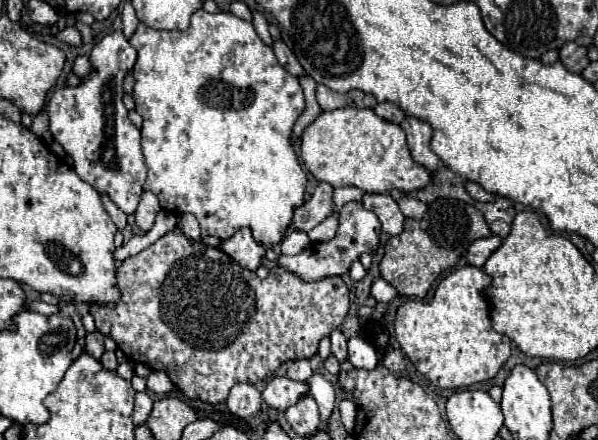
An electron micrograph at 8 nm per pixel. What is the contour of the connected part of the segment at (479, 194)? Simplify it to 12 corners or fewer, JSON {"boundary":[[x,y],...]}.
{"boundary":[[468,182],[466,190],[478,202],[494,202],[494,194]]}

